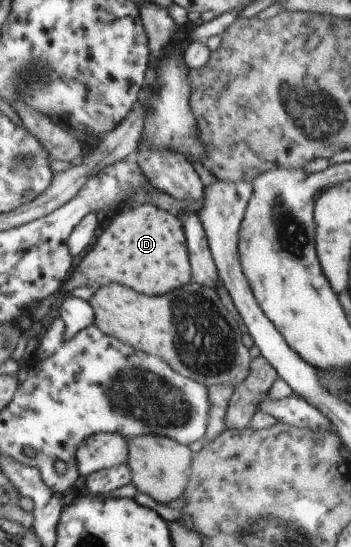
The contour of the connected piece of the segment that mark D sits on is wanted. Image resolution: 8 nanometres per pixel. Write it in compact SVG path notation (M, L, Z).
M141 204L132 206L128 211L123 211L115 216L108 227L99 233L98 241L78 264L71 280L64 286L64 294L71 294L72 290L79 286L86 286L96 293L100 288L111 283L119 283L134 288L137 292L149 296L163 296L167 292L173 292L185 284L189 284L192 278L192 264L189 264L190 249L187 246L186 229L184 222L177 216L167 212L154 204Z

